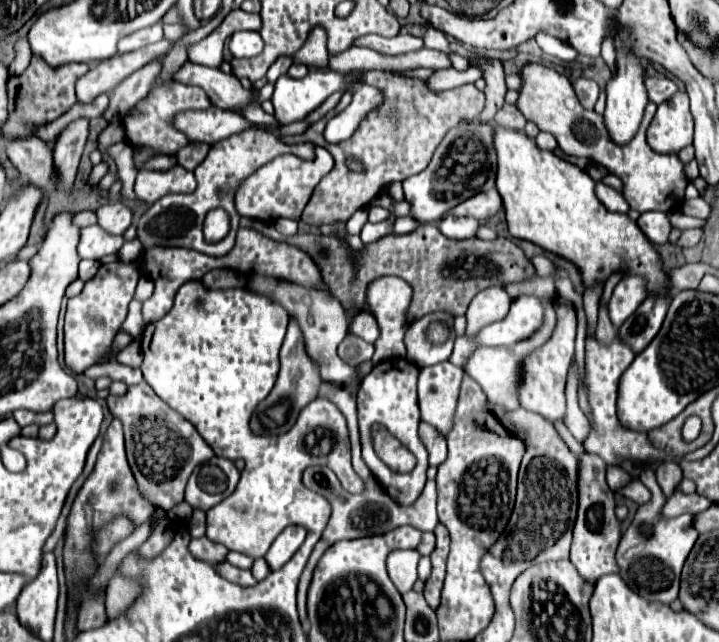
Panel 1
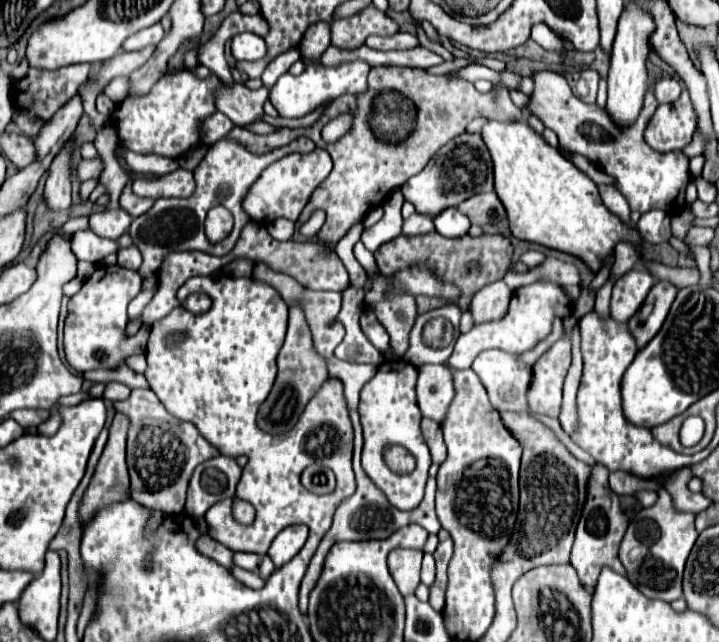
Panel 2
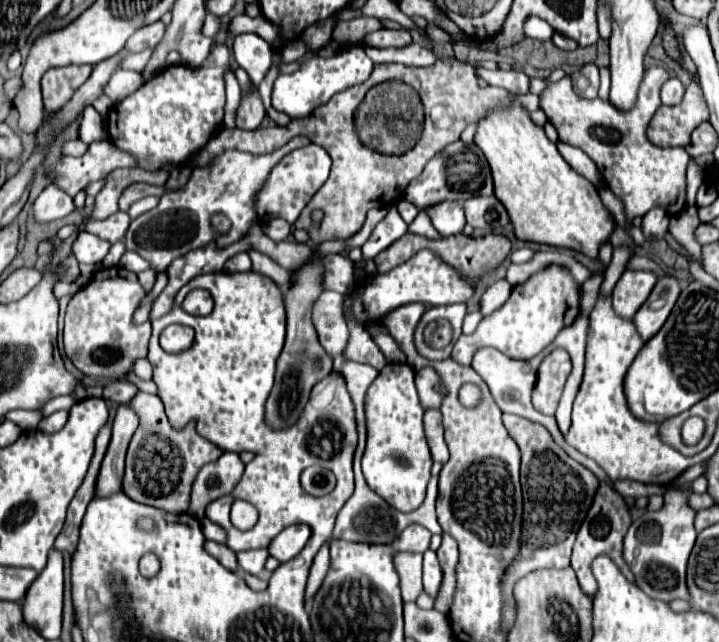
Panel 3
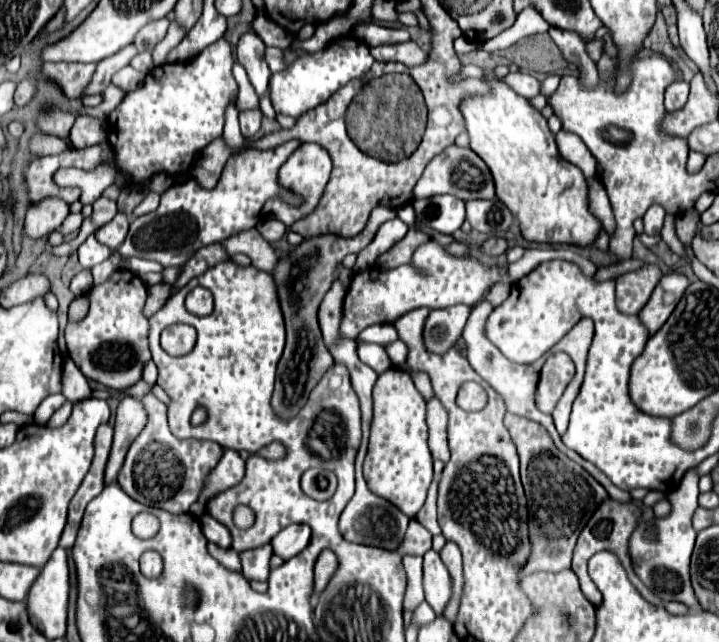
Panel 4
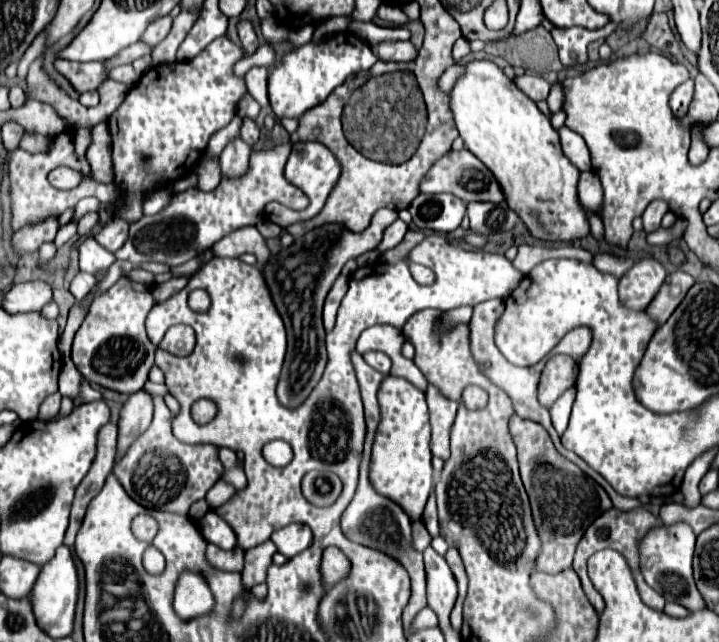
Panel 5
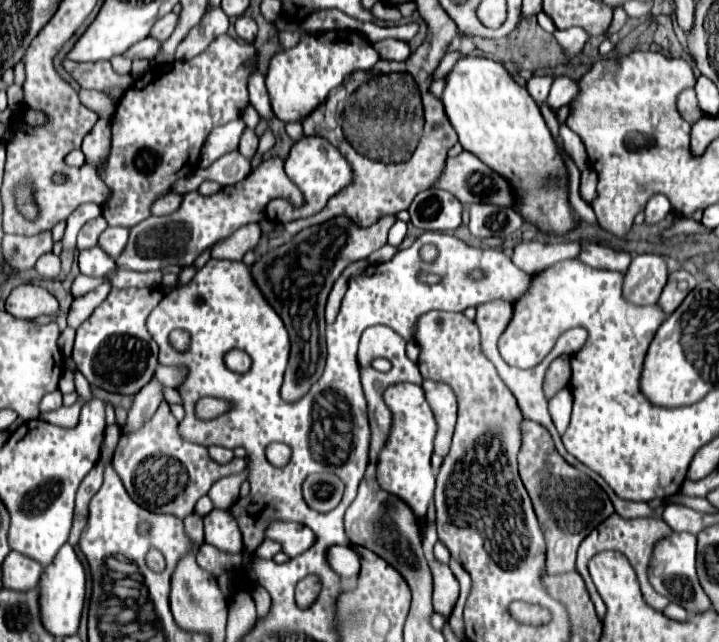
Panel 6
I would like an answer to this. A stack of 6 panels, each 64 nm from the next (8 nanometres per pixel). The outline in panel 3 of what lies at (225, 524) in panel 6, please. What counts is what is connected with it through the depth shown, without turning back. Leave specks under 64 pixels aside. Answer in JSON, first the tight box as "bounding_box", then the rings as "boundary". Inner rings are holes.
{"bounding_box":[200,518,224,544],"boundary":[[[202,518],[200,524],[202,524],[202,532],[204,532],[204,536],[206,536],[208,540],[214,540],[214,542],[224,544],[224,530],[222,530],[218,524],[210,522],[208,518]]]}

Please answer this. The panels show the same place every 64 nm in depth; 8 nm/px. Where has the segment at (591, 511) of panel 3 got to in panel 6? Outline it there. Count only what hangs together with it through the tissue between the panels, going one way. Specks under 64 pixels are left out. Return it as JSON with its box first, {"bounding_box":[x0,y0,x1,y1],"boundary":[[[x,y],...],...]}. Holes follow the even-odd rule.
{"bounding_box":[576,514,672,618],"boundary":[[[612,514],[610,518],[606,518],[604,522],[600,522],[600,524],[582,540],[582,544],[580,544],[580,548],[578,548],[578,558],[576,558],[576,570],[578,570],[578,574],[580,574],[580,576],[584,578],[584,582],[586,582],[586,588],[588,588],[590,600],[592,600],[594,606],[596,606],[598,618],[602,618],[602,616],[606,614],[606,604],[602,602],[602,598],[598,596],[598,592],[596,592],[596,588],[594,588],[594,584],[592,584],[592,578],[590,578],[590,574],[588,574],[588,560],[590,560],[596,552],[602,552],[602,550],[622,552],[622,554],[628,558],[628,562],[632,564],[632,568],[634,568],[634,572],[636,572],[636,576],[638,576],[640,590],[642,590],[642,594],[644,594],[646,604],[652,606],[654,610],[662,612],[662,610],[668,606],[670,600],[666,600],[666,596],[658,594],[658,592],[650,586],[648,576],[646,576],[646,570],[648,570],[648,562],[650,562],[650,554],[652,554],[654,542],[658,542],[658,538],[670,536],[670,534],[672,534],[672,530],[670,530],[670,526],[666,526],[666,522],[664,522],[662,518],[632,518],[632,520],[628,520],[628,518],[622,518],[620,514]]]}

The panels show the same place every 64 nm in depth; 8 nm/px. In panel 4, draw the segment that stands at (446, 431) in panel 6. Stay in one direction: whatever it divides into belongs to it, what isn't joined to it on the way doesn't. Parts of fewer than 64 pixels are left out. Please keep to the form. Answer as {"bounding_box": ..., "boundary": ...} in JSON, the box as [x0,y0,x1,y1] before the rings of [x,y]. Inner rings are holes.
{"bounding_box":[426,398,450,462],"boundary":[[[436,398],[428,402],[426,424],[428,424],[428,446],[430,446],[432,456],[436,460],[448,462],[450,450],[448,450],[448,440],[446,440],[446,410]]]}

